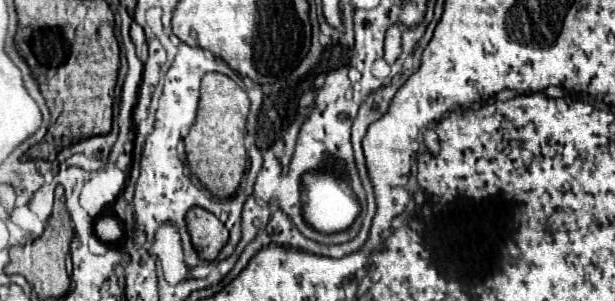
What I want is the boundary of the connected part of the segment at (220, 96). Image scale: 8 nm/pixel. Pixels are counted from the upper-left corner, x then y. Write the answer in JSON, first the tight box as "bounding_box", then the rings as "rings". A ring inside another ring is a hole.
{"bounding_box":[185,72,249,198],"rings":[[[211,72],[201,80],[201,98],[197,106],[197,120],[185,136],[187,166],[193,178],[201,182],[217,198],[229,198],[237,192],[247,168],[245,150],[245,122],[249,114],[247,94],[225,74]]]}

